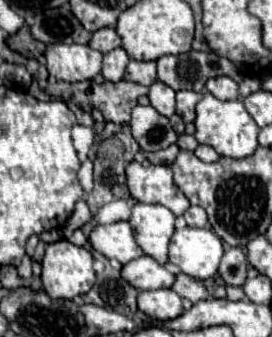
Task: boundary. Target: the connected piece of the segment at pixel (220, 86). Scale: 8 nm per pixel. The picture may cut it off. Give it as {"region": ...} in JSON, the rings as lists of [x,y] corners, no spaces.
{"region":[[[216,76],[206,82],[206,90],[212,92],[218,100],[238,100],[238,84],[230,76]]]}

